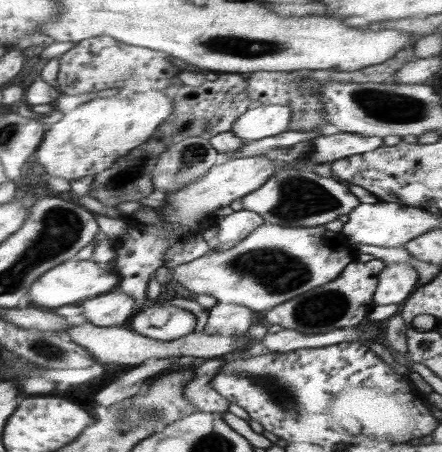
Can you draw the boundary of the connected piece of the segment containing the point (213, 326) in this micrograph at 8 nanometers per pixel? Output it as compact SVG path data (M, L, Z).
M217 303L211 308L208 321L204 326L205 333L224 333L229 335L241 335L255 322L255 317L260 316L255 310L247 306L224 305Z

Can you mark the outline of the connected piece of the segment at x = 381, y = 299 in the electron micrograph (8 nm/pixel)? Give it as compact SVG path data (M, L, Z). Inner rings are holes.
M406 263L387 264L378 276L373 301L378 306L401 305L413 293L417 282L417 272L412 266Z

